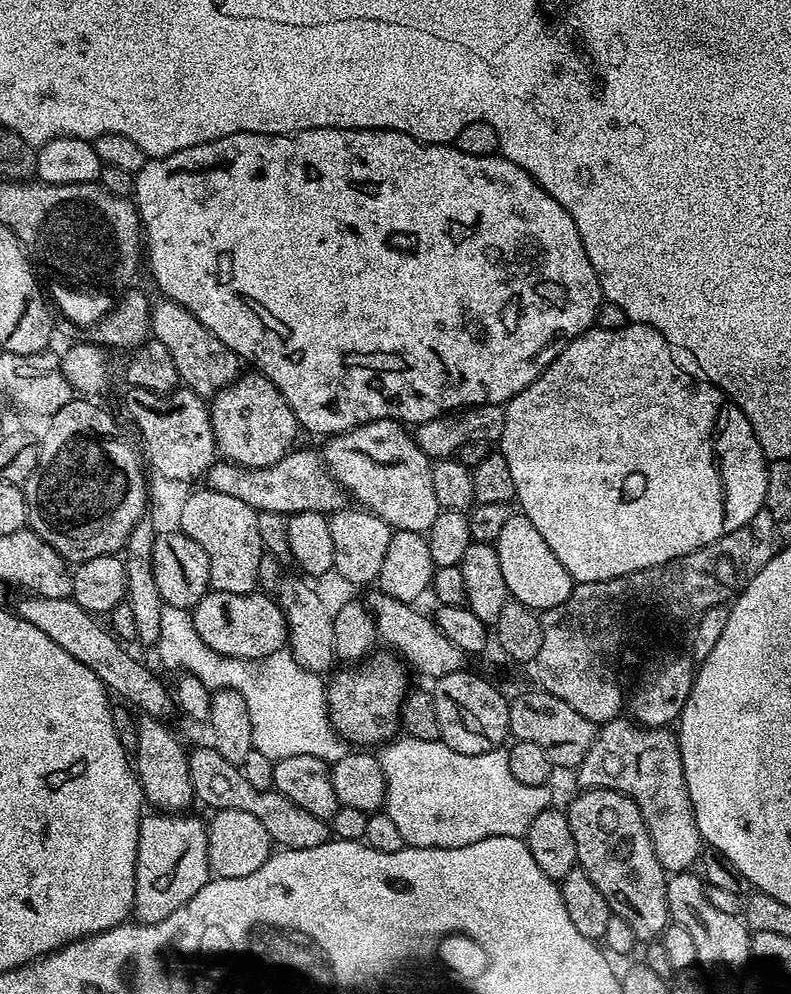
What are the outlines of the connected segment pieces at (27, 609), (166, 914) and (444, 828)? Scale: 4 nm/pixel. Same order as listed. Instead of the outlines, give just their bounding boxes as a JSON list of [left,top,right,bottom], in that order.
[[16,594,174,718],[134,810,210,924],[379,734,554,850]]

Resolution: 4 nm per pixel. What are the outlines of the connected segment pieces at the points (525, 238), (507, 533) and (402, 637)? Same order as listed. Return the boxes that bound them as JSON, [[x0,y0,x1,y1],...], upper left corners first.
[[134,128,602,438],[495,514,574,610],[366,590,466,681]]

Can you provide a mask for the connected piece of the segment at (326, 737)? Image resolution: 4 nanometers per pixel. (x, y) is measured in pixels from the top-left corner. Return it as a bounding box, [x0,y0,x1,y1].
[154,607,350,762]

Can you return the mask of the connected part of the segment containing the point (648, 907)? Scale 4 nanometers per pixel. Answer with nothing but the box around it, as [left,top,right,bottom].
[566,788,670,941]

